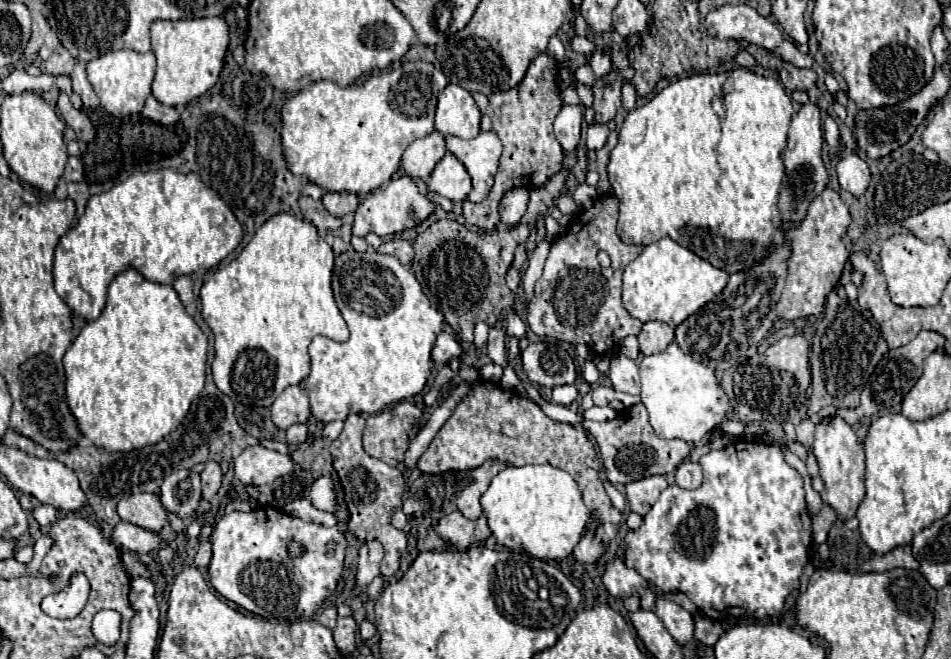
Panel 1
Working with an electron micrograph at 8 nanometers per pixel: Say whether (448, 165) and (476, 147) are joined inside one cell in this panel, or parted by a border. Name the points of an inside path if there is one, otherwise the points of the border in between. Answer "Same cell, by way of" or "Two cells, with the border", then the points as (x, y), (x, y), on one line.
Two cells, with the border (448, 153), (453, 154), (465, 166), (465, 170), (467, 170), (471, 177), (472, 188), (467, 199)

